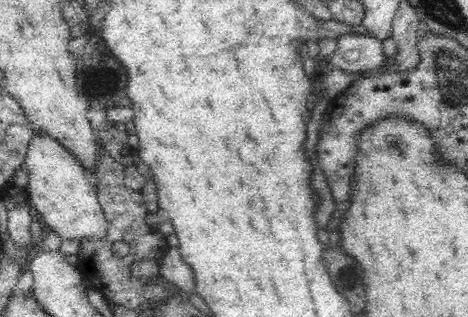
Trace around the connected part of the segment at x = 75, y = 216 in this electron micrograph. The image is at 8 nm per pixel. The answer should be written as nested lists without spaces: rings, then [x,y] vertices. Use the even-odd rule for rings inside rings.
[[[49,135],[32,136],[24,163],[29,168],[28,198],[46,232],[55,232],[61,237],[61,242],[80,242],[87,238],[102,238],[107,234],[107,219],[99,204],[96,186],[89,181],[82,163],[58,140]]]

